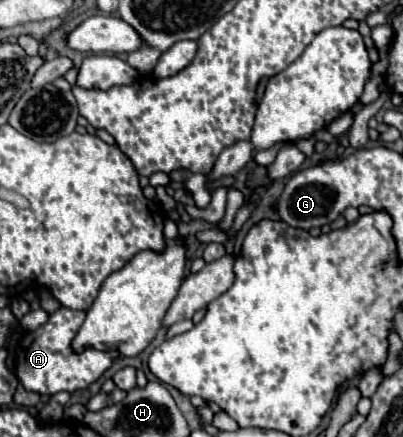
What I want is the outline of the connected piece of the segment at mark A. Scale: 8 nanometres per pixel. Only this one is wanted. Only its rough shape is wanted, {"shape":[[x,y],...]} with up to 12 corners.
{"shape":[[58,308],[28,332],[16,372],[30,392],[88,388],[116,352],[74,354],[86,318]]}

